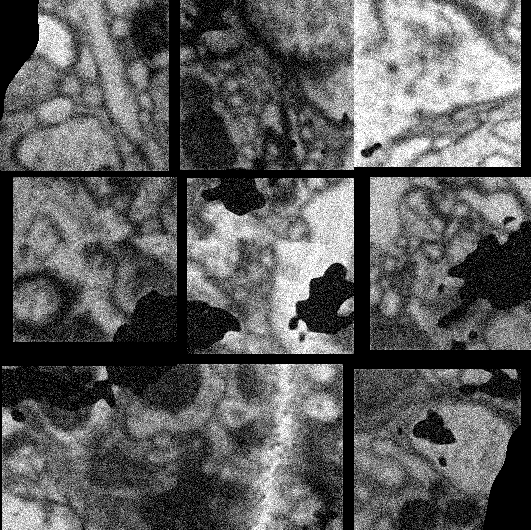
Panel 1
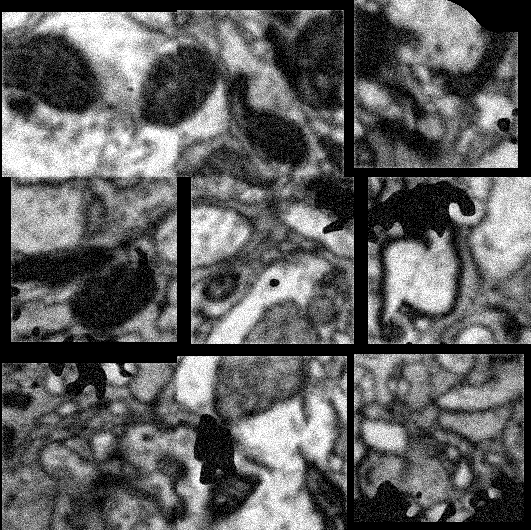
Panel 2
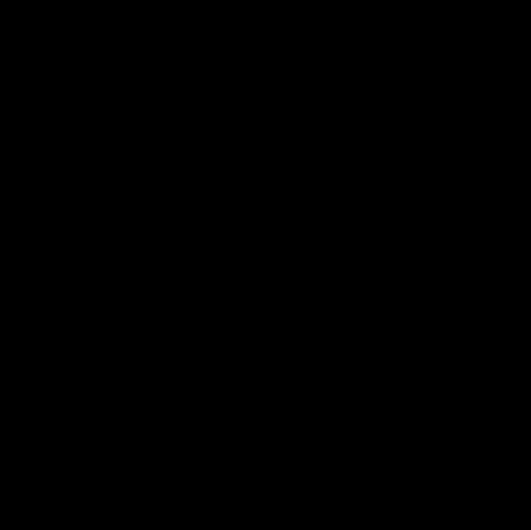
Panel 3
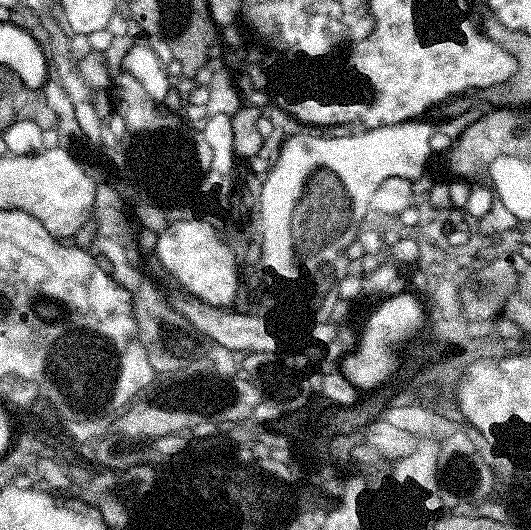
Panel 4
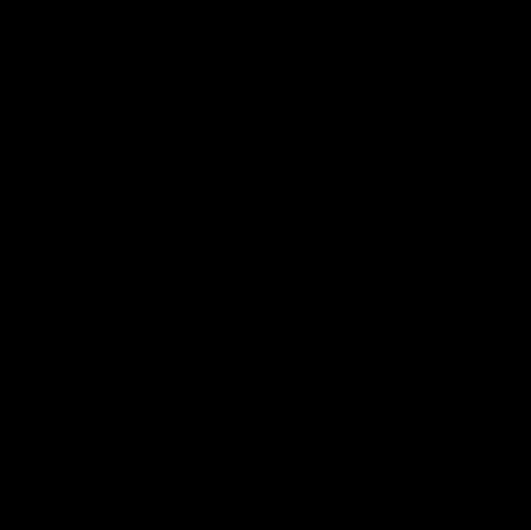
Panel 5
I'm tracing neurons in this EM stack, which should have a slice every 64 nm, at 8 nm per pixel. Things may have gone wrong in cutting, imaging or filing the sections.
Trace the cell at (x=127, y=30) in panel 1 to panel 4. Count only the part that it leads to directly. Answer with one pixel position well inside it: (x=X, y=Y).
(x=80, y=45)

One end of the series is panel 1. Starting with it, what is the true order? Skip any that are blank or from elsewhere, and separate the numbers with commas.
1, 4, 2

